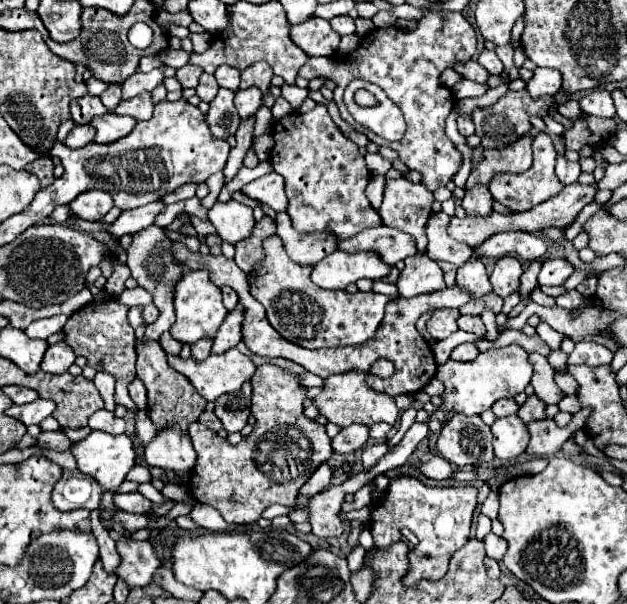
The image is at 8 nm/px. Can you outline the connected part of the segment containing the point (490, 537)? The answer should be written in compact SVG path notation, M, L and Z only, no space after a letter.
M488 533L488 535L484 537L484 545L486 545L486 555L488 555L488 557L492 557L492 559L496 559L496 561L502 561L502 557L504 557L504 553L506 553L506 543L504 543L502 537L498 537L498 535L494 535L494 533Z

